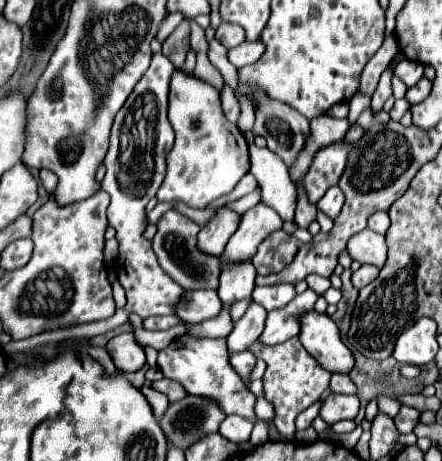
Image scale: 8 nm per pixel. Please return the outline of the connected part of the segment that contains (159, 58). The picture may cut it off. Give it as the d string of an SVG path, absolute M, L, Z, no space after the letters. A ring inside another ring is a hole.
M154 52L150 68L142 76L142 80L136 84L134 92L128 96L126 104L122 110L116 114L112 134L110 134L110 148L106 152L106 176L102 180L102 188L110 194L112 202L108 206L108 220L110 226L116 228L116 240L120 246L120 254L114 263L118 282L126 290L126 306L118 310L112 318L100 320L100 322L90 322L90 324L80 324L80 326L70 326L68 332L72 338L94 338L98 334L104 334L108 330L114 330L116 326L122 326L128 322L128 312L138 314L140 318L148 316L168 316L174 314L176 302L180 302L184 290L160 268L158 258L152 250L152 242L144 238L144 230L148 226L146 218L146 204L150 198L156 196L164 174L166 174L166 154L174 144L174 130L168 122L168 84L170 76L174 72L172 62L162 54ZM130 108L152 108L152 112L144 114L142 124L136 120L134 110ZM122 140L128 140L126 146L122 146Z

